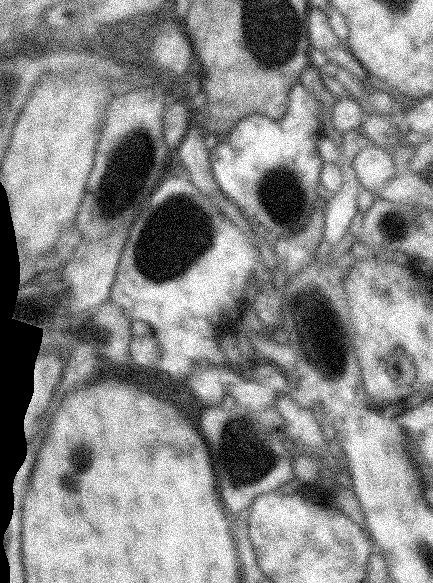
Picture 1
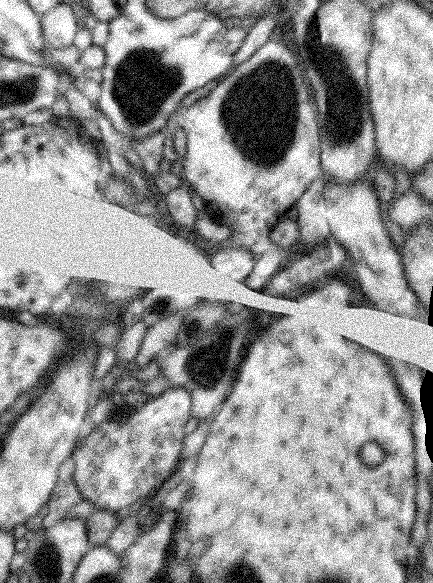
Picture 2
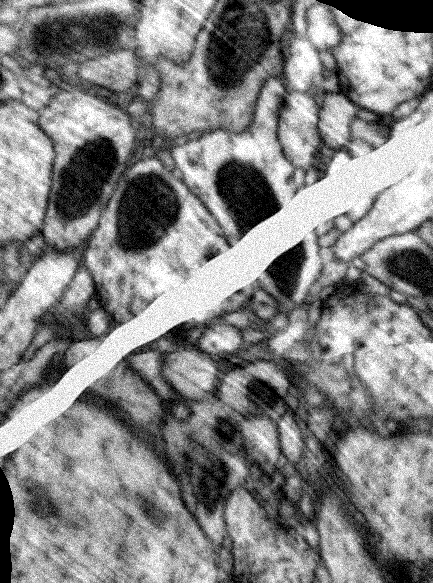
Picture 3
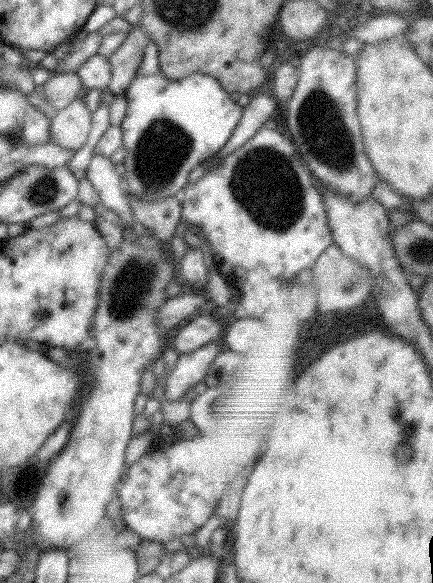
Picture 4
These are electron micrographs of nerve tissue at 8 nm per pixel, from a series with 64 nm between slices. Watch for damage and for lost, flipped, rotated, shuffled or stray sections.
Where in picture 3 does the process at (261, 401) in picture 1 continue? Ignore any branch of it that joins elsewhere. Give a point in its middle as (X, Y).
(192, 370)

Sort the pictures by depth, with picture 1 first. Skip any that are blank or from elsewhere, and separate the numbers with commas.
1, 4, 2, 3

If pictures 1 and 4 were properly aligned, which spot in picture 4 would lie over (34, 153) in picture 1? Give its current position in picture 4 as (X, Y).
(413, 99)

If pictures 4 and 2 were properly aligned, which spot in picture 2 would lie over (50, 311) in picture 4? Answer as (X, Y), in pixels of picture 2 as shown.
(22, 282)

